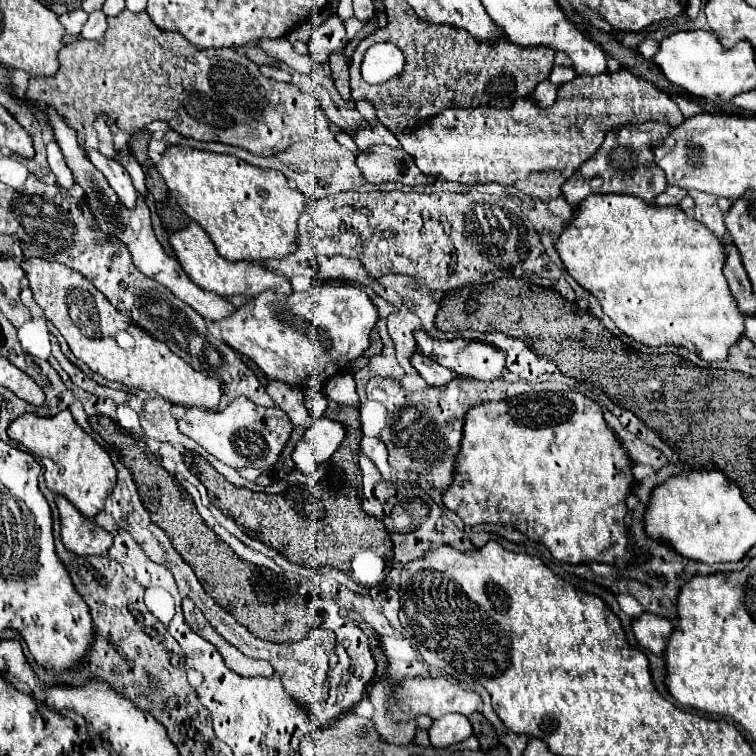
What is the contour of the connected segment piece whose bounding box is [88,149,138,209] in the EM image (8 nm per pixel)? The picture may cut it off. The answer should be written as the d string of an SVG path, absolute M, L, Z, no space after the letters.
M98 149L88 151L88 157L94 161L94 165L106 175L110 187L116 191L116 195L120 197L122 205L126 209L134 209L136 207L136 199L138 199L138 191L132 185L132 179L128 175L128 171L114 159L104 157L102 153L98 153Z

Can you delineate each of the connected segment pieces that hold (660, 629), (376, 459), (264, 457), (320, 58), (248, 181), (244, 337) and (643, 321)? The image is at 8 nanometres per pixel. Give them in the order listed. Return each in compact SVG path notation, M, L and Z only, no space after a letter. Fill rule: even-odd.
M640 613L636 619L632 619L632 631L634 637L642 647L652 651L654 655L662 655L666 649L666 637L672 633L672 623L666 617L654 615L654 613Z
M364 437L362 439L362 449L364 449L364 455L370 457L370 461L378 467L382 479L388 483L392 479L392 469L388 465L388 459L386 459L386 445L380 441L380 439L370 439L370 437Z
M238 397L224 411L186 409L184 417L178 421L178 431L196 441L204 451L214 455L218 461L234 469L242 467L266 469L278 461L278 455L292 433L292 423L288 415L278 407L266 409L248 401L246 397Z
M330 15L314 33L312 41L308 43L310 47L310 57L314 61L314 65L322 65L326 63L328 55L332 51L338 51L338 49L344 49L346 45L350 43L348 35L346 35L346 29L344 29L344 23L340 21L338 15Z
M170 145L156 169L184 213L208 233L224 259L266 261L296 251L296 221L308 205L308 197L290 189L280 171L258 169L232 155L198 151L188 145Z
M312 283L306 291L294 291L288 297L274 291L262 291L254 297L248 297L248 303L236 307L226 319L218 321L220 337L236 353L254 361L270 381L282 381L298 389L322 387L326 379L340 373L344 365L358 359L370 347L370 331L376 325L378 309L370 301L364 289L352 285L332 287L326 283Z
M592 195L588 197L576 211L574 211L574 219L570 221L570 225L564 229L564 233L560 235L558 243L556 243L558 255L564 263L564 267L568 267L568 273L586 289L590 291L600 303L604 313L616 323L616 327L620 331L624 331L626 335L634 337L636 341L648 345L648 347L660 347L660 345L678 345L678 347L686 347L688 351L696 353L700 359L712 363L712 361L726 361L728 359L728 351L732 345L736 345L744 333L744 315L738 311L736 307L736 299L728 289L728 281L722 273L724 263L726 263L726 253L724 247L720 243L720 239L708 229L704 227L700 221L696 219L688 219L684 215L684 211L680 207L668 207L668 209L656 209L654 205L646 205L644 201L630 197L630 195Z

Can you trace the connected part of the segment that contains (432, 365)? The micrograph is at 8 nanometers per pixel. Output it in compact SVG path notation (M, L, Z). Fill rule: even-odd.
M416 351L416 353L410 357L410 363L412 363L412 367L426 379L428 385L446 385L446 381L452 381L452 379L460 377L460 375L452 373L450 369L438 365L436 361L432 361L430 357L426 357L426 355L420 353L420 351Z

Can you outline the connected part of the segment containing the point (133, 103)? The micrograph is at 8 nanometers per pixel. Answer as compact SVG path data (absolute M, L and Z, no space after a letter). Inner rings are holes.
M124 9L118 17L108 17L108 29L102 41L74 41L64 45L60 51L58 73L52 77L30 77L28 99L40 109L56 105L60 115L80 133L80 145L84 145L86 129L92 127L94 115L100 111L108 113L108 121L116 117L120 131L128 135L134 135L148 123L162 119L182 137L236 145L262 157L286 151L292 143L304 141L314 133L300 87L264 77L258 71L258 65L248 61L248 57L236 49L192 49L180 33L156 29L146 11L132 13Z

